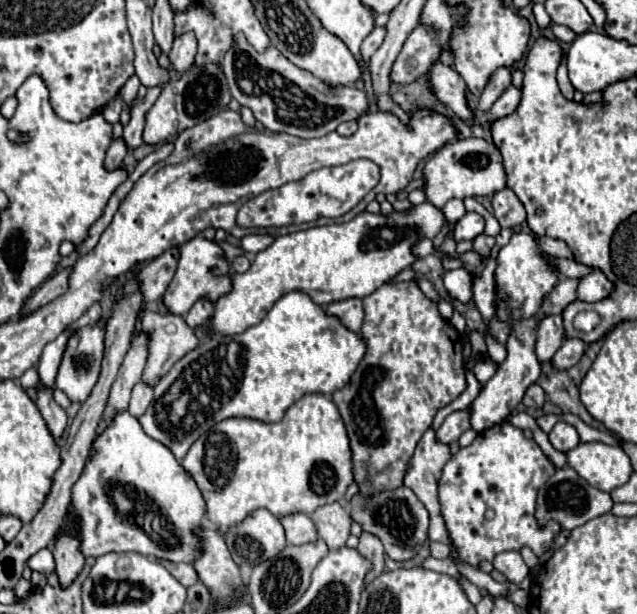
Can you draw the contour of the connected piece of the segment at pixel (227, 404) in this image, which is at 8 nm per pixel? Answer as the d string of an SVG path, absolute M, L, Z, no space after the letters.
M289 292L275 302L275 306L259 324L235 336L215 334L213 338L209 338L207 344L203 342L193 352L185 354L159 380L153 402L149 404L147 412L137 420L147 436L167 446L173 452L175 460L181 462L189 446L219 420L241 416L263 422L279 422L285 416L287 408L295 404L303 394L333 394L335 388L343 388L351 380L361 358L365 356L365 350L367 344L361 334L345 328L337 316L327 314L305 292Z

